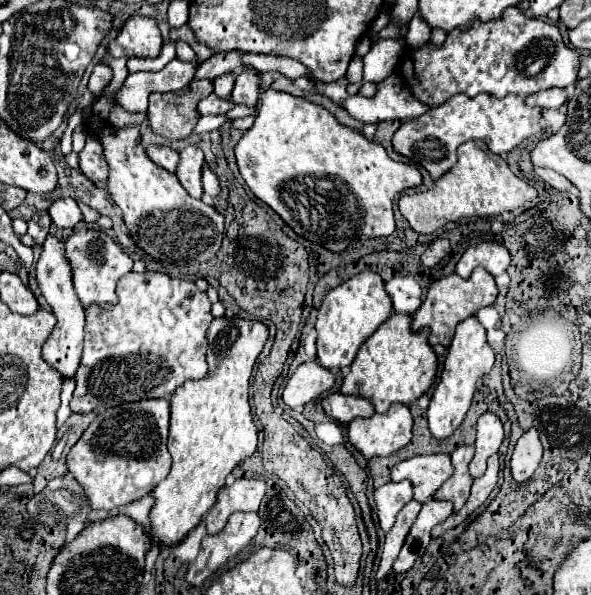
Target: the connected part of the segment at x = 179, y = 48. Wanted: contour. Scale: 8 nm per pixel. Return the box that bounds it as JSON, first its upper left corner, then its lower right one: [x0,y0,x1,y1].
[176,40,198,64]

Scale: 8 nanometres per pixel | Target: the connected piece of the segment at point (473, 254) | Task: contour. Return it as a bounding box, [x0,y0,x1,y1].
[456,242,510,278]

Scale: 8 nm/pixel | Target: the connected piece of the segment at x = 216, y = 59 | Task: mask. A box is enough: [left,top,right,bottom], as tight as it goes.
[196,50,248,80]

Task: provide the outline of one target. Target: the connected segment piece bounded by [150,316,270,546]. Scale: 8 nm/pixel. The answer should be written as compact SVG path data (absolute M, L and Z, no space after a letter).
M214 318L208 328L208 374L202 380L188 380L180 388L176 388L174 396L170 398L170 436L168 436L168 452L172 456L172 470L170 474L154 488L154 506L150 510L152 520L152 534L158 542L164 542L168 546L182 542L188 532L192 532L198 524L204 512L208 512L216 504L218 490L224 486L226 476L234 470L236 464L246 460L256 452L258 444L258 428L252 422L250 404L248 404L248 388L250 388L250 376L254 370L254 364L264 350L264 344L268 342L268 326L260 320L248 320L248 318Z

